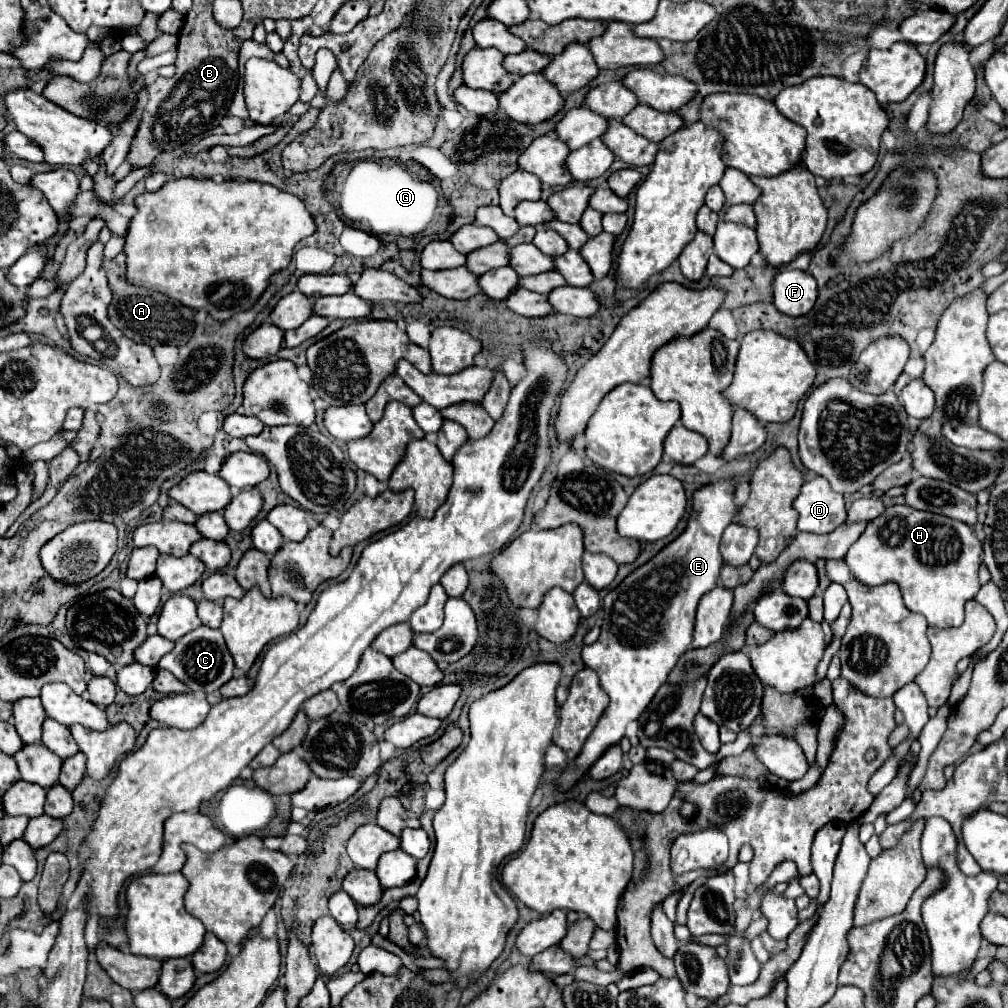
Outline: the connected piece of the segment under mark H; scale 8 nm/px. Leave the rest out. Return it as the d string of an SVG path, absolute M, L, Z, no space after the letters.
M895 504L867 522L865 532L849 548L845 562L851 574L867 586L897 582L911 612L923 614L929 626L949 628L963 622L965 602L981 588L977 578L981 550L981 542L969 524Z

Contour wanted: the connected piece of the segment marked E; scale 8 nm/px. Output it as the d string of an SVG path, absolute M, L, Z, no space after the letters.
M717 480L713 484L701 486L693 494L693 510L691 510L691 516L687 520L683 534L677 536L665 548L661 548L661 552L655 554L647 564L633 570L617 588L613 588L605 596L605 600L603 600L605 618L601 624L601 634L599 634L597 642L583 646L581 656L583 656L585 666L589 666L597 672L599 684L609 694L611 702L609 702L605 714L601 716L599 724L587 738L581 754L577 756L577 764L571 764L561 774L559 786L563 790L571 788L583 776L583 772L597 760L597 756L601 756L601 752L605 752L605 748L609 748L611 744L619 742L625 736L625 726L631 720L639 718L639 714L647 708L647 704L651 702L651 698L655 696L659 686L665 684L667 674L671 672L673 664L691 646L693 628L695 628L695 608L697 608L701 596L707 594L709 590L713 590L719 582L719 572L723 568L719 540L721 540L723 530L733 522L735 512L737 512L737 504L735 504L735 482L733 480Z

